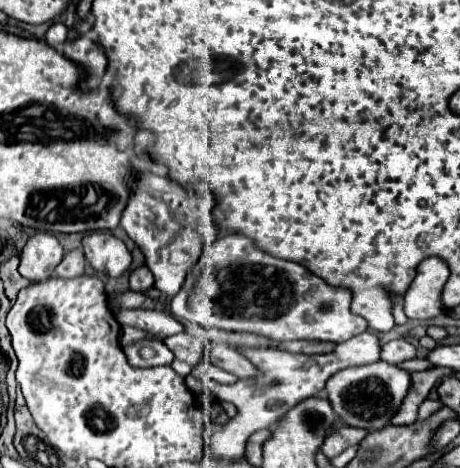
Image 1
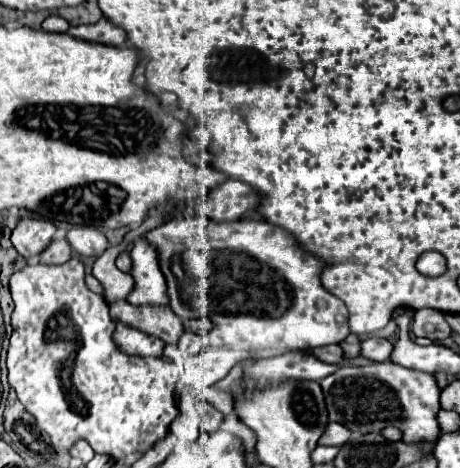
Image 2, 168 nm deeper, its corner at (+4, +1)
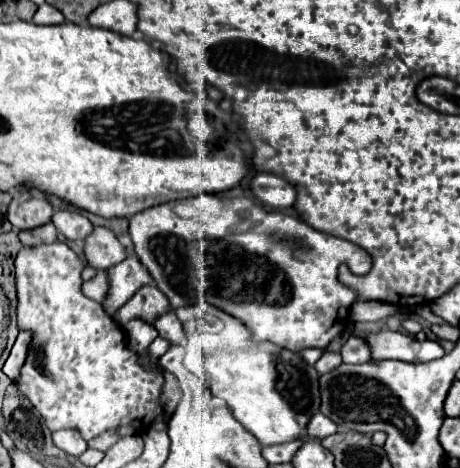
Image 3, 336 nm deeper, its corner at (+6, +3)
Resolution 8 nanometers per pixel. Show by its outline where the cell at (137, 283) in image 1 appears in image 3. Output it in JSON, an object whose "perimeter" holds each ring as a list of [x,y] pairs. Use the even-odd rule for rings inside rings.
{"perimeter":[[[94,227],[84,239],[86,263],[94,269],[108,269],[126,259],[126,249],[108,227]]]}

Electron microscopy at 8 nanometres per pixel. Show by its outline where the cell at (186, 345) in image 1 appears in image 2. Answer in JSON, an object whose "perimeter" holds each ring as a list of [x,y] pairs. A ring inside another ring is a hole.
{"perimeter":[[[128,301],[110,303],[110,315],[114,321],[128,323],[150,335],[158,335],[168,345],[178,345],[178,339],[184,333],[182,321],[164,307],[134,307]]]}

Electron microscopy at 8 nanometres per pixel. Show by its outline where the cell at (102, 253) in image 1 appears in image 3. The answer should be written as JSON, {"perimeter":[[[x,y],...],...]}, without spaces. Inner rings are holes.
{"perimeter":[[[66,209],[64,211],[56,211],[52,215],[52,223],[70,241],[84,239],[92,231],[92,223],[84,215],[80,215],[78,211],[66,211]]]}

